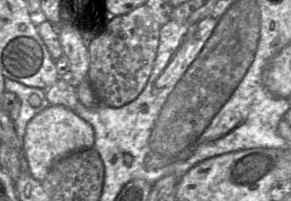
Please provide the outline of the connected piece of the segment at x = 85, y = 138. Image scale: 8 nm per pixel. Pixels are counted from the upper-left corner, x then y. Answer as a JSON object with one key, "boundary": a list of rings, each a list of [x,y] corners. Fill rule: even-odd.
{"boundary":[[[49,105],[27,124],[23,139],[23,158],[27,160],[30,174],[43,182],[55,162],[71,153],[90,149],[94,145],[94,130],[73,110],[59,105]]]}

